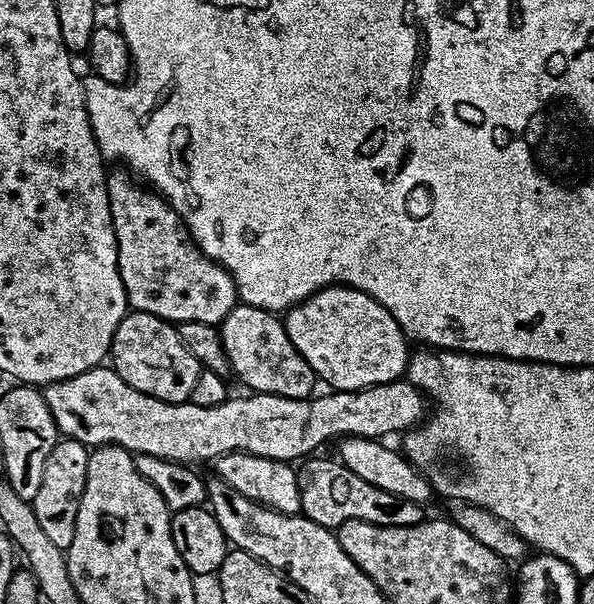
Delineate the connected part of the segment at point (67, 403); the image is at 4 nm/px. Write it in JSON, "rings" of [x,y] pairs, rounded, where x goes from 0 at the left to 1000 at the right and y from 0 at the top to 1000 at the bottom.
{"rings":[[[173,603],[101,632],[81,632],[71,641],[69,651],[89,689],[94,709],[108,725],[121,725],[150,742],[202,738],[226,753],[271,755],[278,762],[316,768],[335,768],[328,765],[355,768],[364,758],[392,750],[446,755],[490,768],[498,763],[495,758],[510,762],[529,753],[535,747],[530,743],[556,725],[567,728],[576,722],[593,722],[645,728],[653,724],[650,719],[677,720],[707,704],[722,679],[722,666],[712,647],[702,644],[699,634],[684,629],[635,636],[613,646],[566,646],[522,659],[481,659],[465,652],[424,651],[416,656],[423,659],[389,656],[382,664],[359,675],[338,675],[320,662],[273,666],[258,656],[231,649],[231,642],[204,629],[204,623],[192,609],[182,609]]]}

